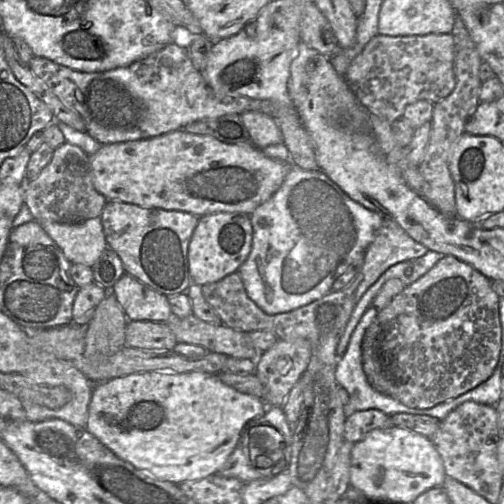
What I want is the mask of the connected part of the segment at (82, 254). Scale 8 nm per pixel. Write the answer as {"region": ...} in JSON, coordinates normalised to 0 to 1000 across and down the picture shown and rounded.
{"region":[[[198,431],[155,442],[73,438],[141,524],[183,530],[212,492]]]}

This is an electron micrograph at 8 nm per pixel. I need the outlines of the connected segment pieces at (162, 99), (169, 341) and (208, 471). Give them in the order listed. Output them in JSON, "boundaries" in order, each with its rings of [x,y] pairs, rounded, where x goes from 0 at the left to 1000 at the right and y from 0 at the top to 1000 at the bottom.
{"boundaries":[[[[345,85],[286,117],[202,143],[159,143],[73,111],[56,129],[131,210],[163,232],[169,262],[200,288],[302,274],[365,256],[391,238],[448,226],[508,220],[548,238],[560,212],[542,198],[456,190],[421,177],[401,141],[385,133],[371,95]]],[[[254,637],[248,653],[250,687],[308,696],[341,696],[351,673],[327,641]]],[[[280,738],[188,762],[171,853],[234,909],[310,950],[357,960],[431,940],[462,897],[484,847],[518,827],[528,800],[444,762],[431,742],[405,738]]]]}

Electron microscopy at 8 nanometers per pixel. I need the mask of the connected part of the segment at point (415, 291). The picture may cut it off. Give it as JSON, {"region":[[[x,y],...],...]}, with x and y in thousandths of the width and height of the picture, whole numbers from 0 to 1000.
{"region":[[[879,508],[847,542],[784,587],[760,613],[752,615],[746,637],[752,643],[752,671],[746,679],[746,704],[774,758],[774,784],[782,792],[815,810],[845,812],[871,800],[909,788],[964,756],[978,740],[994,696],[994,643],[990,631],[990,587],[972,565],[972,556],[935,526],[907,512]]]}

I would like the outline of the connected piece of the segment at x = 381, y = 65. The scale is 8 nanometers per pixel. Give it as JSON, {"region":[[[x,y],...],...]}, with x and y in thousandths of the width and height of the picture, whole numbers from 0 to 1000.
{"region":[[[851,65],[845,69],[770,71],[746,67],[690,133],[687,163],[710,204],[732,222],[772,240],[800,230],[808,208],[829,198],[851,198],[859,206],[887,192],[903,175],[901,73],[895,65]]]}

